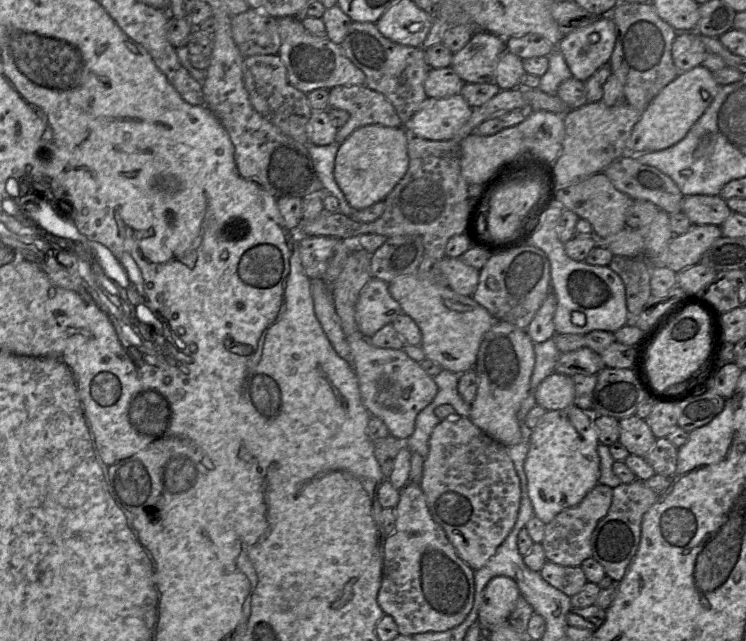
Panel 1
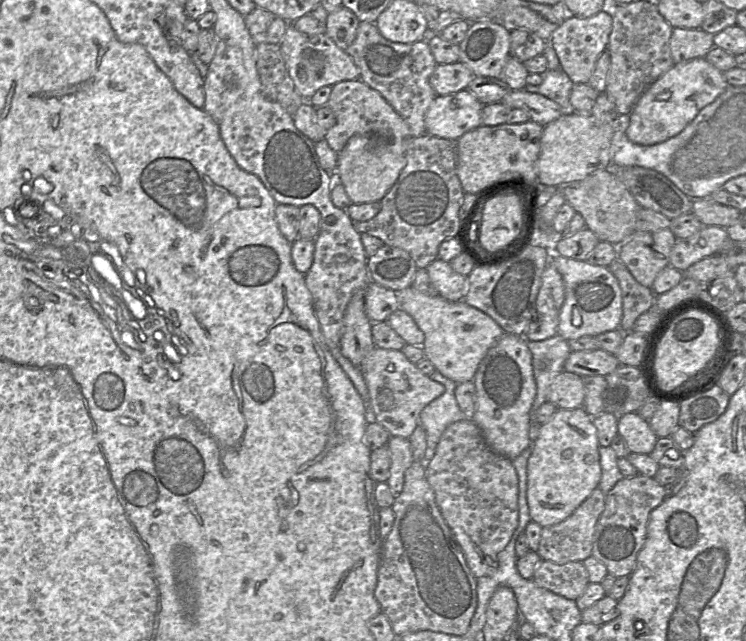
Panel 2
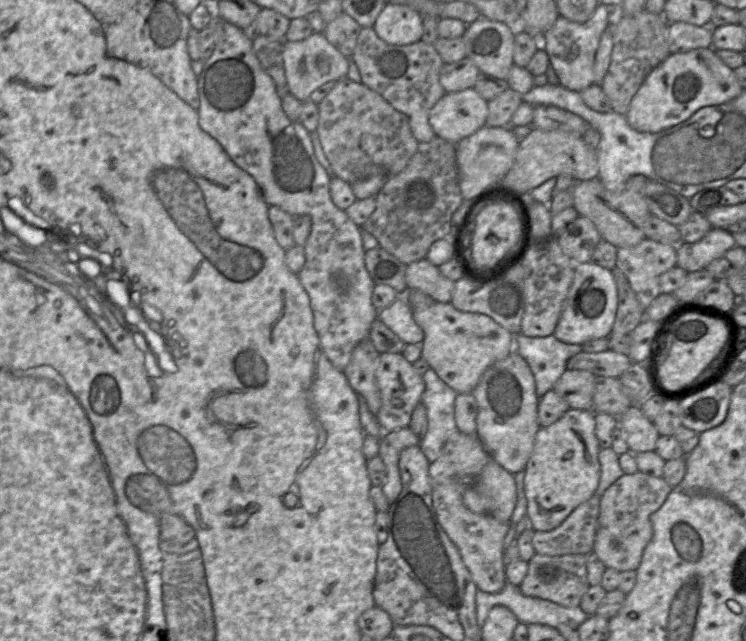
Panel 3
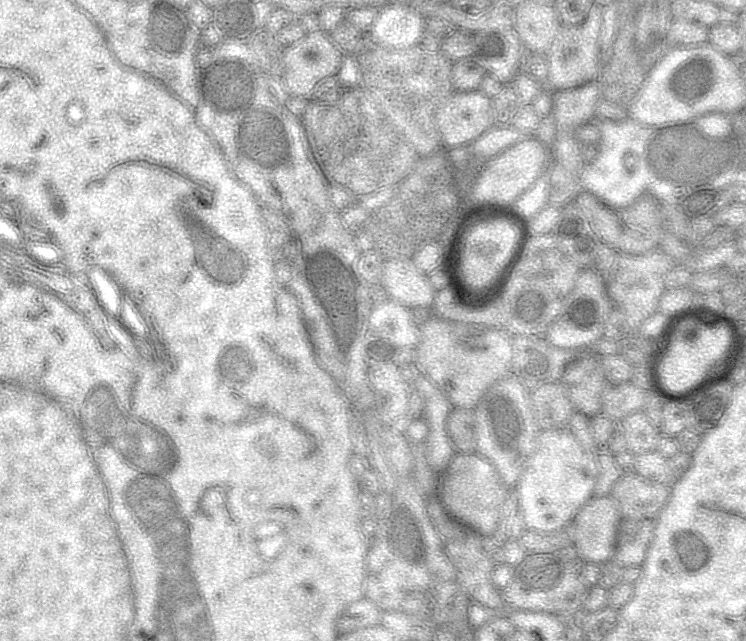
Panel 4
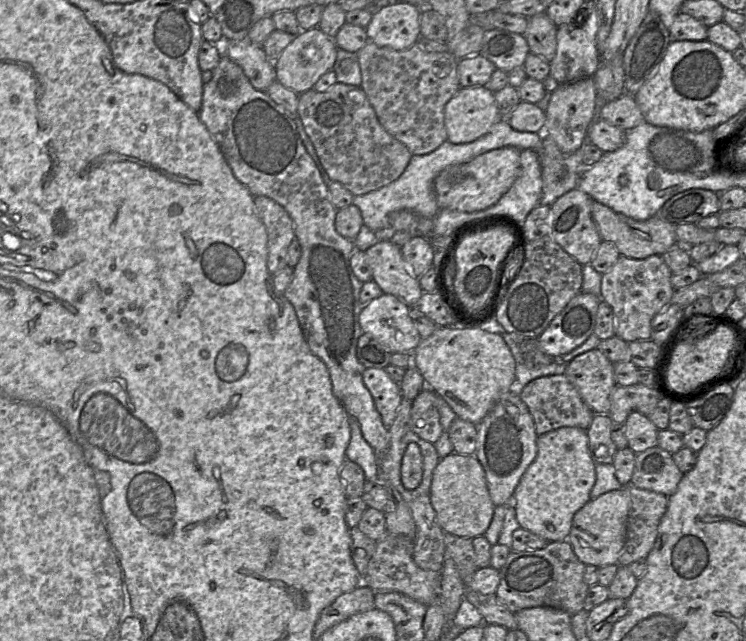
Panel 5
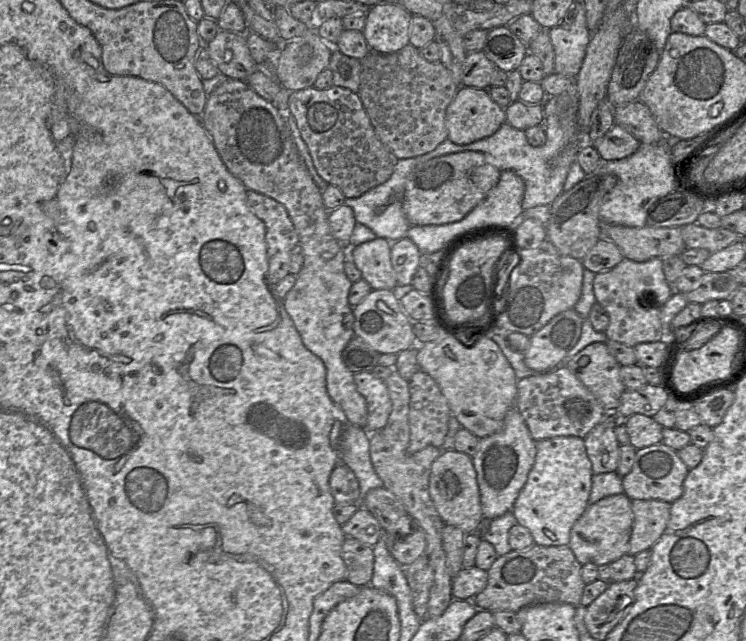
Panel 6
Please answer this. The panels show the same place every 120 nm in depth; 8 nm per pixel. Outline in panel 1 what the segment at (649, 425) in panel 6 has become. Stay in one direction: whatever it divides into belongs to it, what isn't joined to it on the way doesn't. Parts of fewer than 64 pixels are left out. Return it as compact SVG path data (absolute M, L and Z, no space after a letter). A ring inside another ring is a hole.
M636 415L619 420L619 442L631 455L646 457L654 447L656 437L644 419Z

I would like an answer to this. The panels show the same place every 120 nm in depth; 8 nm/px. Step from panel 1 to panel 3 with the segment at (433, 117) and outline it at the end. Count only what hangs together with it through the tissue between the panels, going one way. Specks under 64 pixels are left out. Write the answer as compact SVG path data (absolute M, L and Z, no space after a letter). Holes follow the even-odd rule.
M474 88L449 92L432 107L429 123L435 134L457 144L486 125L488 101Z

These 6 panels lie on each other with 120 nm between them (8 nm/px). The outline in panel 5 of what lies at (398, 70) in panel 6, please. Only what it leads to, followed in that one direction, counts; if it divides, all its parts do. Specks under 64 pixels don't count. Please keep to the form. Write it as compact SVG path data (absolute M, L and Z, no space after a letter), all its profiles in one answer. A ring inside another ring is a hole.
M369 41L357 53L361 87L383 128L402 142L412 155L429 154L447 140L444 109L461 87L458 59L449 51L427 52L417 43L406 50L394 50Z

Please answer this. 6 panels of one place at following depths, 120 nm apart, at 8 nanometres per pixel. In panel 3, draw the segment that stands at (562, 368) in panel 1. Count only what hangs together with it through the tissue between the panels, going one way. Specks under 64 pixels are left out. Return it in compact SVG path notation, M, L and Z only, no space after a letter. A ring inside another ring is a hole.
M610 349L598 352L580 352L567 362L567 370L587 370L596 376L619 378L632 364L631 359Z

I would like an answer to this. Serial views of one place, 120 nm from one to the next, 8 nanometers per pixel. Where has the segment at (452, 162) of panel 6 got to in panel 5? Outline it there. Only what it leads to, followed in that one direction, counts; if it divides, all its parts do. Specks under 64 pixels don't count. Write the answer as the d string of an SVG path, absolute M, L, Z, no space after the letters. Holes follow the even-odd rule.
M504 147L488 151L467 163L443 169L433 182L439 209L472 213L497 203L520 173L520 154L521 150L516 147Z

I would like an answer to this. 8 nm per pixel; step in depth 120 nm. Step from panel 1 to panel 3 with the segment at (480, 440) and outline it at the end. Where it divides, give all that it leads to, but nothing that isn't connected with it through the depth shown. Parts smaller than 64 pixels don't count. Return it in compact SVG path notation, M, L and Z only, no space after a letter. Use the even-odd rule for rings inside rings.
M456 431L445 443L438 459L430 463L429 475L433 506L442 528L457 546L478 590L497 593L506 584L504 539L509 523L487 514L474 513L463 503L464 491L476 481L490 460L477 432L476 435L467 435Z

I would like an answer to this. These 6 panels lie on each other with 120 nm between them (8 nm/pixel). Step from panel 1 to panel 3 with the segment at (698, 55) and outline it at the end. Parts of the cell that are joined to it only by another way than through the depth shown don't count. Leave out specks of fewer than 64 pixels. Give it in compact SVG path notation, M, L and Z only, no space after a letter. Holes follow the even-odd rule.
M686 22L668 23L668 45L671 54L712 47L712 28Z

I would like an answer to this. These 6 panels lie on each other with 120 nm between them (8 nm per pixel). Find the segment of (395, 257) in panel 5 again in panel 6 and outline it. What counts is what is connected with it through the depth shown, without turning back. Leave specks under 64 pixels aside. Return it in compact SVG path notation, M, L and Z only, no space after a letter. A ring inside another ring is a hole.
M378 238L351 247L350 256L362 279L372 290L396 290L397 277L391 264L391 242Z

